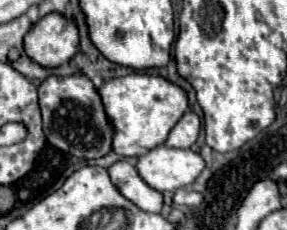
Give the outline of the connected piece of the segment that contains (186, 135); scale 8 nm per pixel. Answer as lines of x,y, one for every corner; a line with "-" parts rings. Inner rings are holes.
188,110
178,120
178,124
170,130
170,134
168,134
164,144
172,146
172,148
190,148
196,142
198,132
200,132
200,120
192,110

